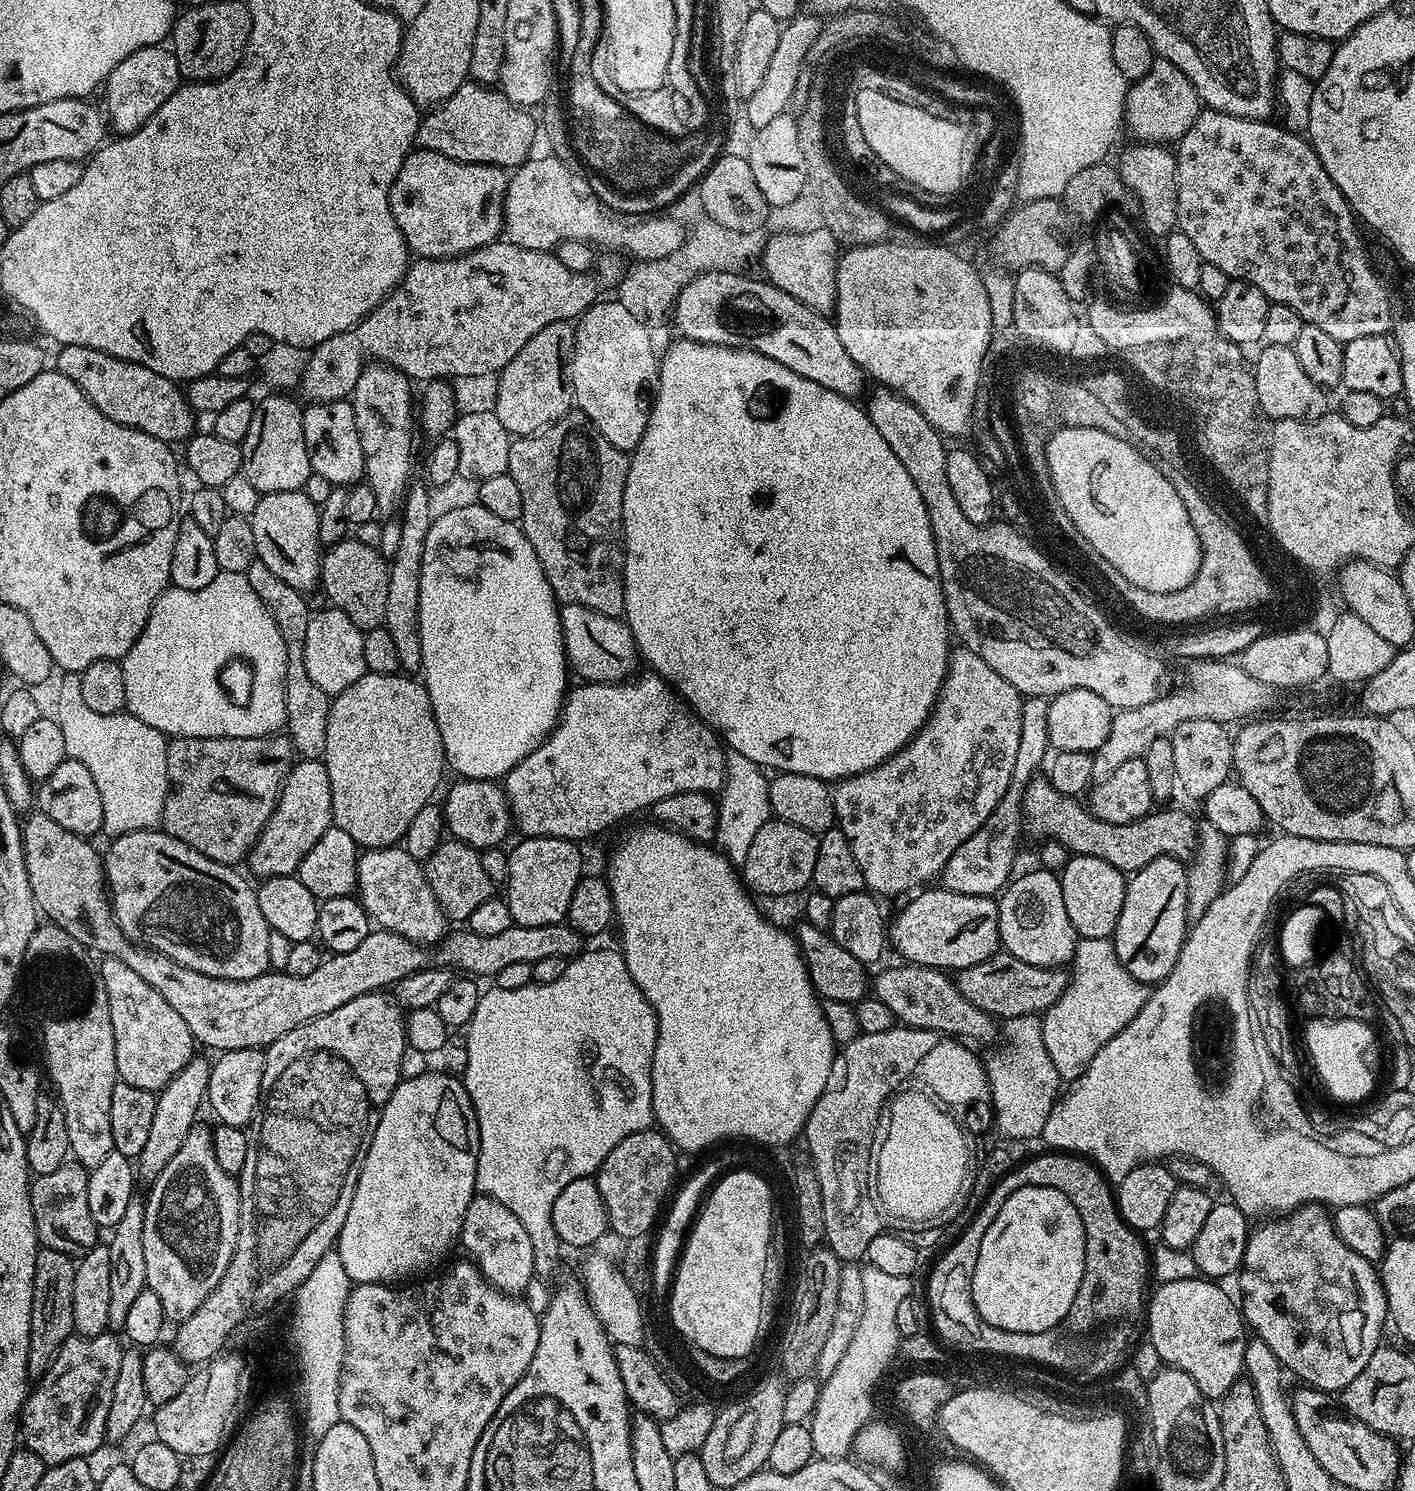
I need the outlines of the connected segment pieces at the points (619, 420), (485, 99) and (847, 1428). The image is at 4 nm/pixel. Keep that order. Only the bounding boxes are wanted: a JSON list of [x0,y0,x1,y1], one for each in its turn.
[[572,299,660,453],[416,82,538,170],[807,1265,913,1460]]

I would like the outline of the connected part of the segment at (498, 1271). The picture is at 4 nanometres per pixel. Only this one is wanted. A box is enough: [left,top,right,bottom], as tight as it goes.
[458,1194,536,1293]

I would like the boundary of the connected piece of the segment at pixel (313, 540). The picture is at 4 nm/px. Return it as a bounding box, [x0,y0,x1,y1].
[250,490,322,594]

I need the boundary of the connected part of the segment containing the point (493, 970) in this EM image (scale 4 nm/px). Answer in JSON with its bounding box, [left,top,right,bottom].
[435,923,582,978]

